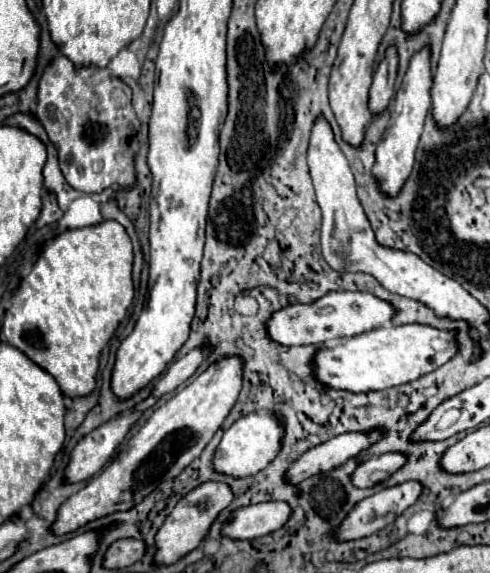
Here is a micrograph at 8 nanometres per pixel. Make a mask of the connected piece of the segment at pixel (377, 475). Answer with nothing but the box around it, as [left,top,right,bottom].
[352,453,406,487]

